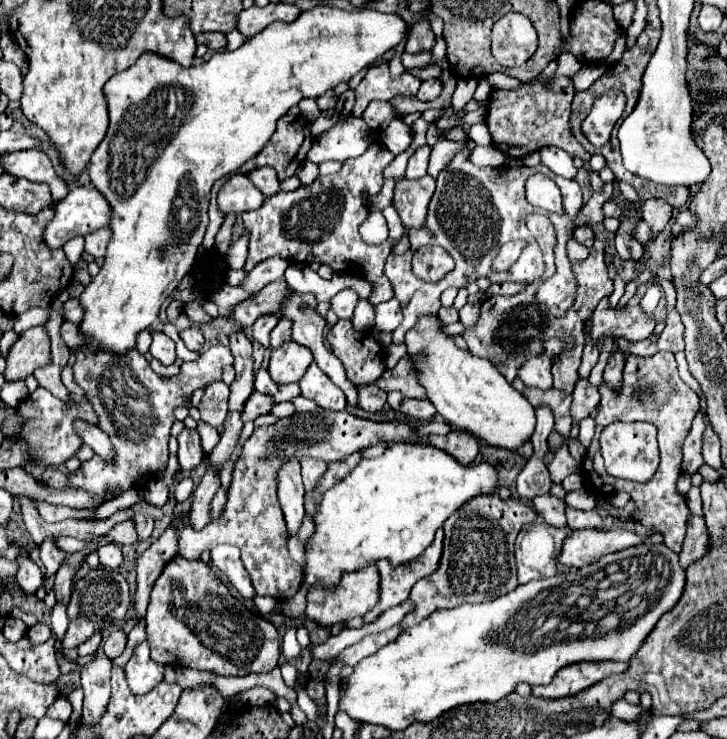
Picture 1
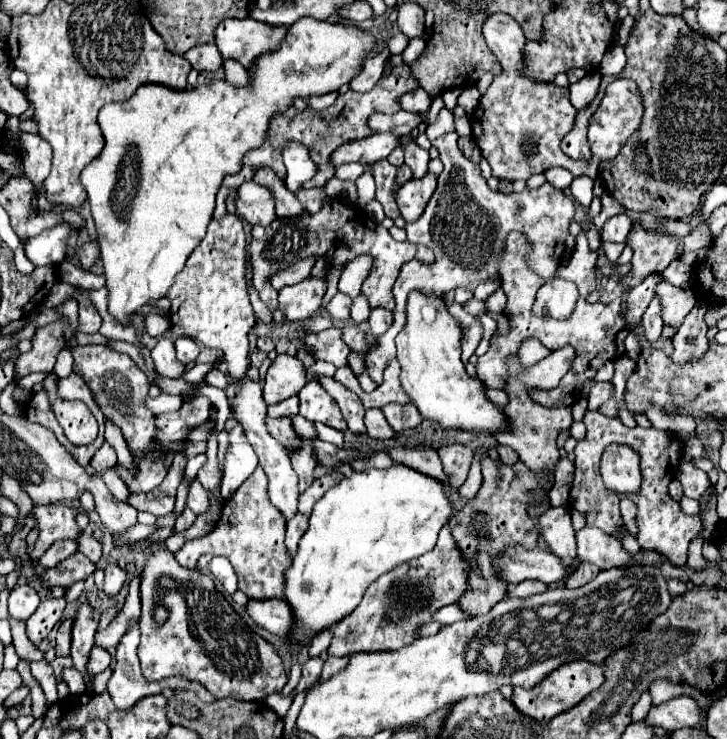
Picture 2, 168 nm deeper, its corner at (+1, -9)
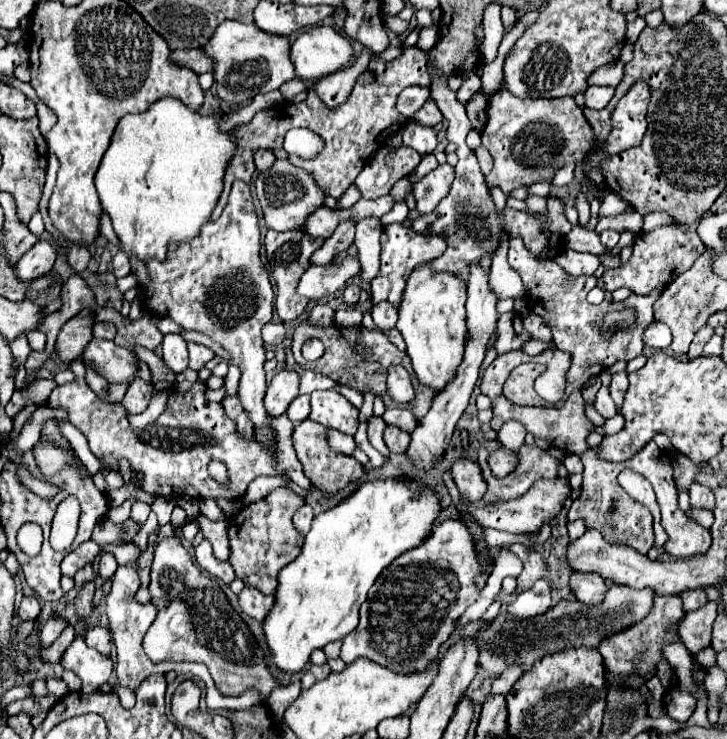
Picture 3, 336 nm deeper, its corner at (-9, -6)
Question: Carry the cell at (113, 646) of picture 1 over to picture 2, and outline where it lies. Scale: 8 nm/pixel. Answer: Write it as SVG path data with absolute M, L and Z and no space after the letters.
M94 647L90 651L90 657L88 657L88 673L92 673L92 675L102 673L110 665L110 661L112 661L112 657L110 657L108 651L104 651L100 647Z

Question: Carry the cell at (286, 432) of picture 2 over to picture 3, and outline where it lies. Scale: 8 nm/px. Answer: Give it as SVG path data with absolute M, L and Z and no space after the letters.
M310 418L302 420L298 426L294 426L294 434L292 434L292 444L294 450L298 454L298 460L304 466L304 474L312 480L312 484L316 488L320 488L324 494L334 494L338 490L342 490L348 482L358 480L364 474L362 464L358 464L352 456L342 456L338 452L334 452L328 442L326 442L326 430L324 426L320 426L318 422L312 422Z

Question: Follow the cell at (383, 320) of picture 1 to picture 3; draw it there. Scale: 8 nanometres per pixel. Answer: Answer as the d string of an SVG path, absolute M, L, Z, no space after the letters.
M382 302L382 304L374 304L372 310L370 310L376 326L380 330L390 330L396 326L396 320L398 320L398 310L394 306L390 306L388 302Z

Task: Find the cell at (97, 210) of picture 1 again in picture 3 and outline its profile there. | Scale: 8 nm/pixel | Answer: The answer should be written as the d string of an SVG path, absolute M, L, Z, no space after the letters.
M40 238L32 250L28 250L16 264L16 274L22 280L32 280L44 276L48 270L52 270L56 258L60 254L60 248L54 244L54 240Z

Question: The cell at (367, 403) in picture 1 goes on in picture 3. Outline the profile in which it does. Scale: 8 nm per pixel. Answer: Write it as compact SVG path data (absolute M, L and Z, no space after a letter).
M386 426L384 442L390 452L406 452L408 442L410 442L410 434L404 430L398 430L398 426Z

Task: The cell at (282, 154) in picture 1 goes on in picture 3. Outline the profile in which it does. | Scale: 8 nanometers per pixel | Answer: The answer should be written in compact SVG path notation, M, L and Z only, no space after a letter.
M412 46L408 50L402 52L402 56L398 56L396 60L388 62L386 64L386 72L382 76L376 76L376 74L360 74L356 84L354 84L354 90L348 98L346 104L338 106L338 108L328 108L320 102L320 98L310 90L308 92L308 98L304 102L298 102L298 104L278 104L278 106L272 106L268 110L260 110L248 124L240 124L232 129L234 136L236 136L236 156L234 160L230 162L228 170L226 170L226 178L224 178L224 188L222 196L214 208L214 214L210 220L216 220L226 202L228 202L228 194L232 188L232 184L236 180L244 180L244 182L252 182L254 178L254 172L256 172L256 166L254 166L254 152L260 146L260 142L266 142L266 148L264 150L280 150L282 148L282 140L284 140L284 134L290 130L290 128L298 128L298 126L304 126L304 128L310 128L314 130L316 134L320 134L326 142L322 154L318 154L316 158L312 160L302 160L294 155L289 155L289 161L295 165L303 168L305 171L313 175L316 183L322 189L322 192L332 198L340 198L348 186L354 182L354 178L360 174L362 166L368 162L368 158L380 150L386 142L386 138L400 130L404 124L406 124L406 118L402 114L398 114L396 110L396 98L398 94L408 88L408 86L430 86L432 80L430 80L430 72L426 68L426 54Z

